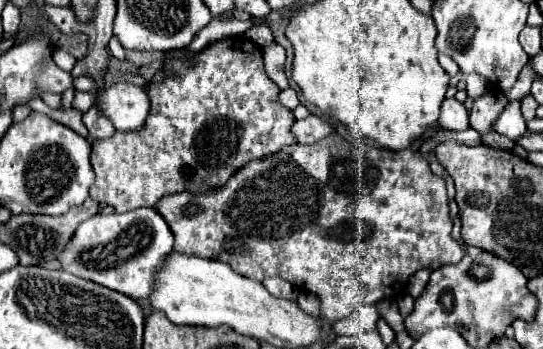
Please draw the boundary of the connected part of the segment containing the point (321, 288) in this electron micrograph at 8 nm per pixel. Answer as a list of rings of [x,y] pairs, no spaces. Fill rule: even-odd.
[[[330,134],[324,140],[316,144],[294,144],[294,146],[284,146],[280,152],[270,154],[260,160],[252,160],[244,168],[240,168],[224,186],[210,190],[206,194],[190,194],[190,192],[180,192],[180,194],[168,194],[156,204],[158,212],[164,216],[168,222],[170,230],[174,232],[174,250],[182,254],[194,254],[200,258],[214,258],[220,262],[230,264],[238,274],[252,278],[252,280],[266,280],[272,276],[284,278],[292,282],[300,290],[308,290],[316,294],[322,300],[322,316],[328,320],[336,322],[350,312],[354,312],[362,304],[376,304],[384,298],[396,298],[398,292],[404,290],[408,278],[418,272],[424,266],[430,268],[440,268],[442,264],[456,264],[462,260],[464,252],[460,246],[454,242],[450,236],[452,232],[452,220],[448,216],[448,196],[446,196],[446,184],[440,176],[432,174],[426,158],[416,150],[414,146],[404,148],[404,150],[388,150],[372,144],[350,144],[344,140],[340,134]]]

